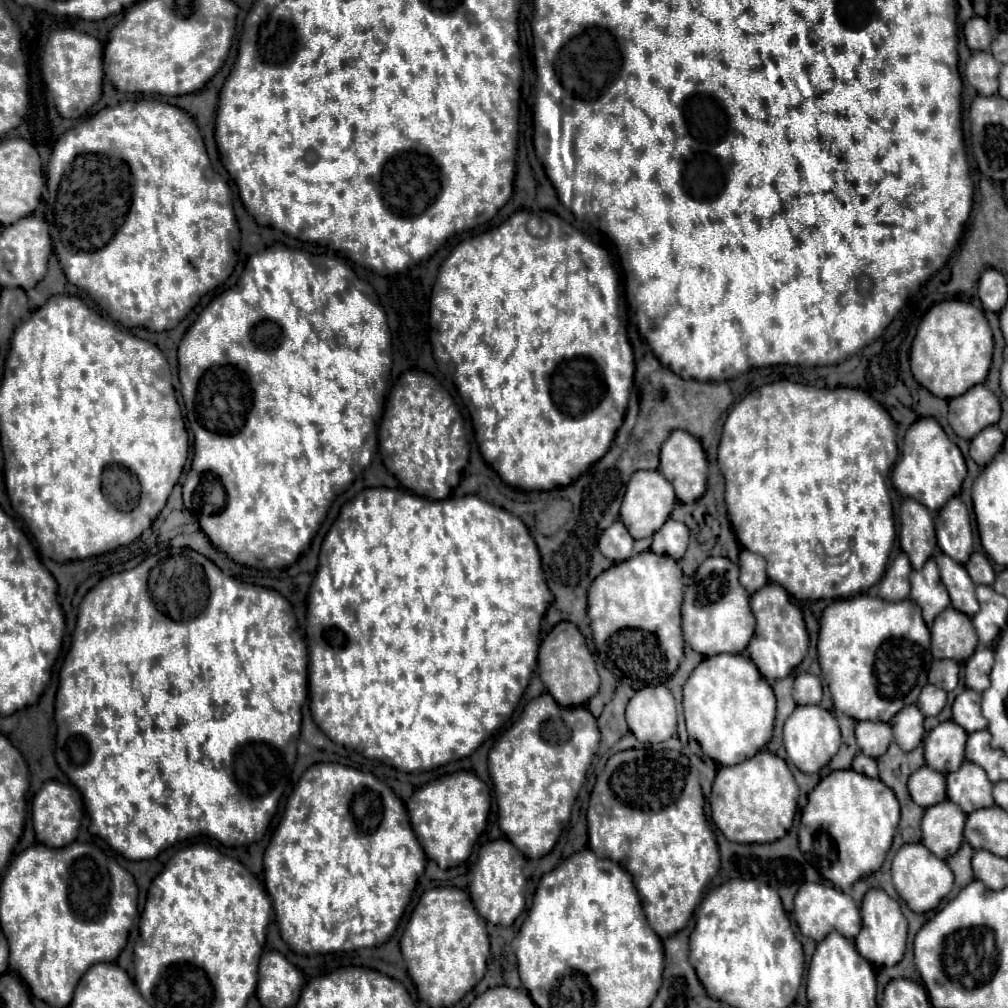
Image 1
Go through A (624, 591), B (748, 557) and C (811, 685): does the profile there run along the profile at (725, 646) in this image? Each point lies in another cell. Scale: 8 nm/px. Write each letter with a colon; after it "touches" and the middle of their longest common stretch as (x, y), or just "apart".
A: touches (680, 615)
B: touches (740, 582)
C: apart

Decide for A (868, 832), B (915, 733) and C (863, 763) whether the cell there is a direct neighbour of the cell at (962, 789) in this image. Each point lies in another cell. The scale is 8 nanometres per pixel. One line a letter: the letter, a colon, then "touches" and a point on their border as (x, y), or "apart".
A: apart
B: apart
C: apart

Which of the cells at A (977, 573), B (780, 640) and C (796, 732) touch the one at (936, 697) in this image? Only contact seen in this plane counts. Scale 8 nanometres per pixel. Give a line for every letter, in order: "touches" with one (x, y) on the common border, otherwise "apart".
A: apart
B: apart
C: apart

